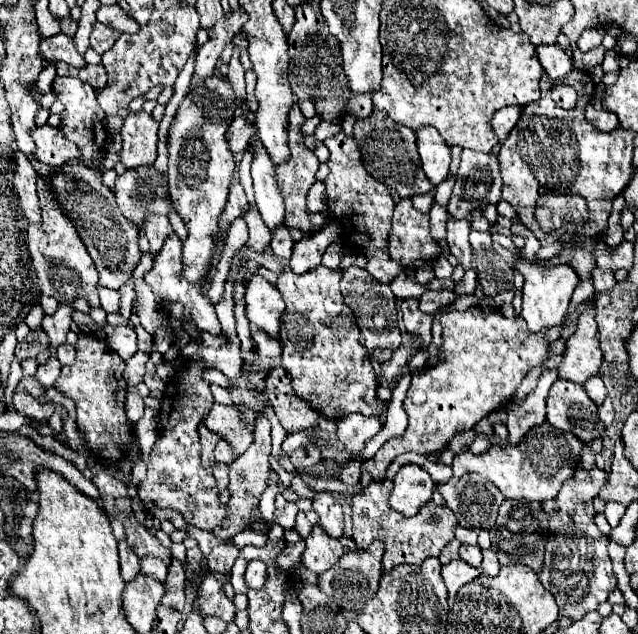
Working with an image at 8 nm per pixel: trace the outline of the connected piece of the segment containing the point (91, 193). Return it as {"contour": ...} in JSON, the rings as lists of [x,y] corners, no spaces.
{"contour":[[[56,77],[52,83],[52,91],[56,99],[64,105],[58,131],[68,141],[76,143],[80,157],[64,163],[62,167],[56,167],[52,175],[44,177],[44,181],[50,183],[52,193],[56,193],[54,197],[58,199],[58,207],[62,209],[64,217],[70,219],[82,243],[86,245],[100,275],[100,285],[122,289],[142,257],[138,247],[140,229],[122,215],[116,203],[116,195],[102,183],[102,175],[106,173],[106,169],[100,165],[100,161],[104,159],[104,149],[108,143],[108,135],[104,129],[106,115],[96,101],[94,87],[76,77]]]}

